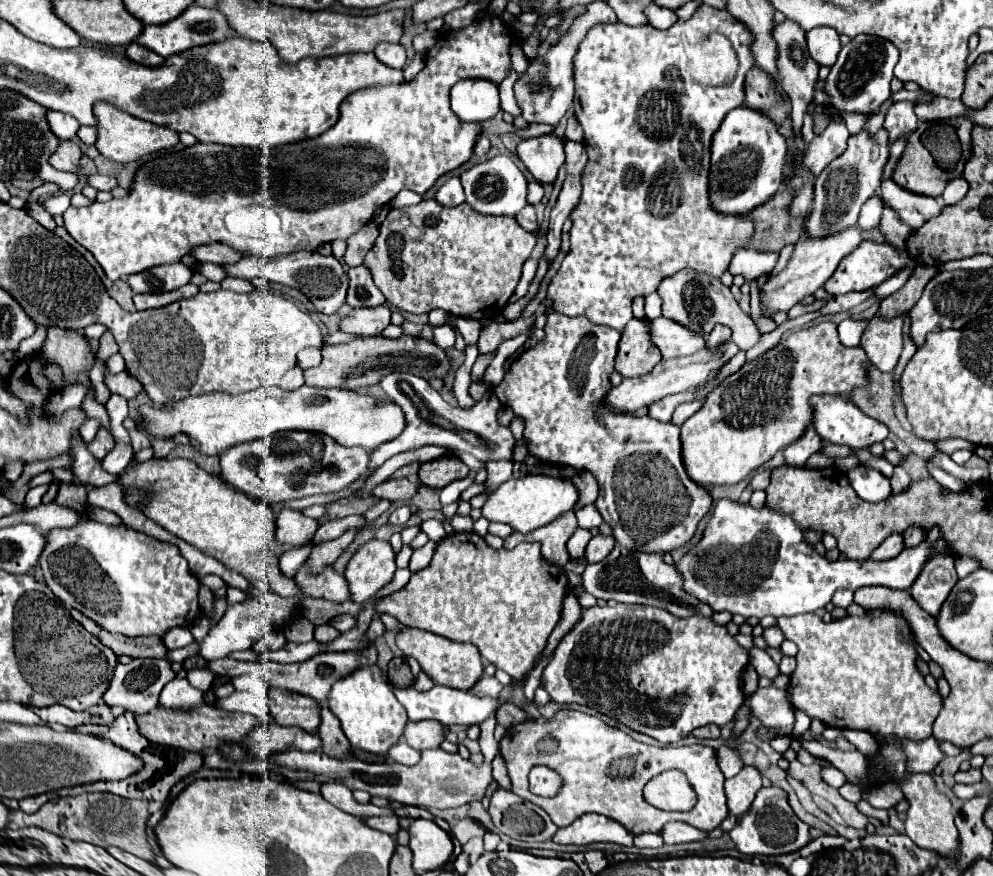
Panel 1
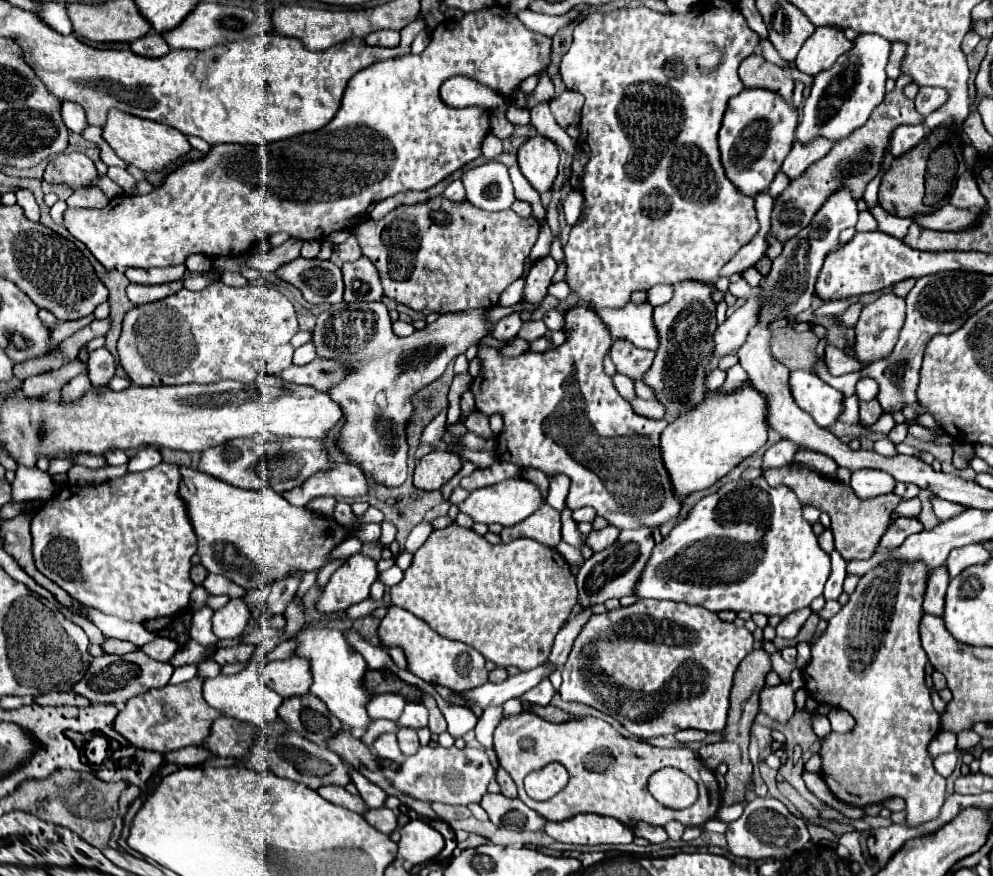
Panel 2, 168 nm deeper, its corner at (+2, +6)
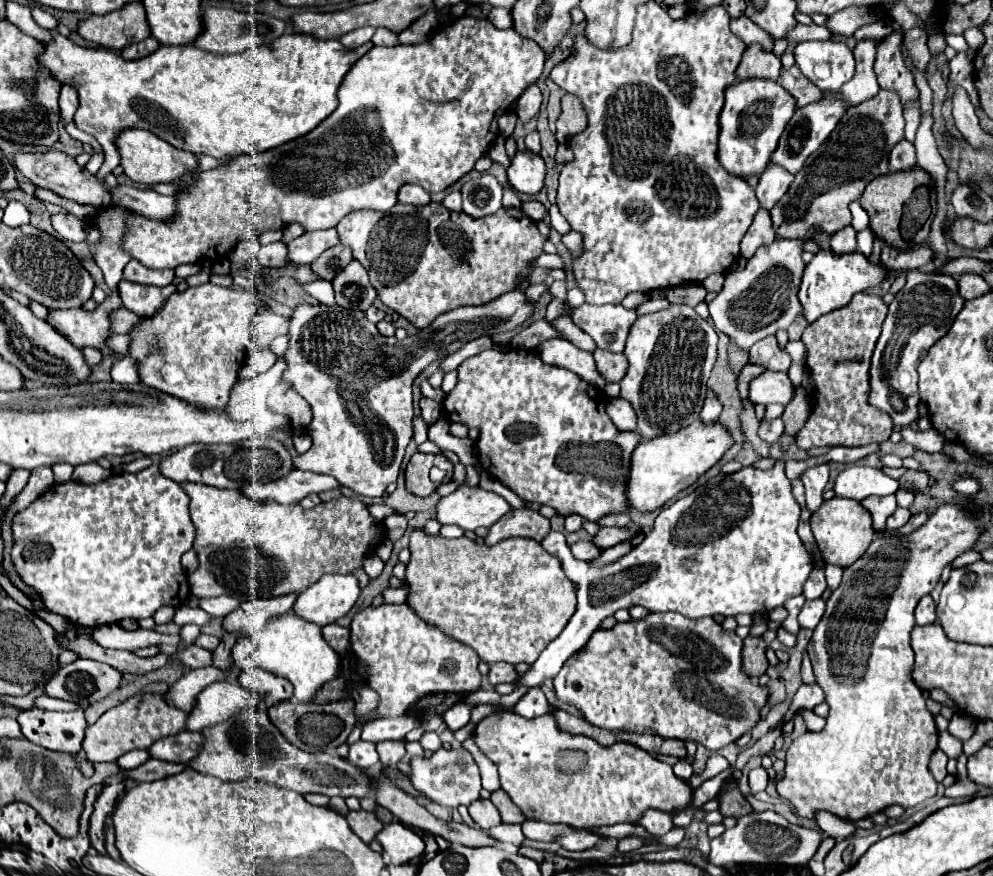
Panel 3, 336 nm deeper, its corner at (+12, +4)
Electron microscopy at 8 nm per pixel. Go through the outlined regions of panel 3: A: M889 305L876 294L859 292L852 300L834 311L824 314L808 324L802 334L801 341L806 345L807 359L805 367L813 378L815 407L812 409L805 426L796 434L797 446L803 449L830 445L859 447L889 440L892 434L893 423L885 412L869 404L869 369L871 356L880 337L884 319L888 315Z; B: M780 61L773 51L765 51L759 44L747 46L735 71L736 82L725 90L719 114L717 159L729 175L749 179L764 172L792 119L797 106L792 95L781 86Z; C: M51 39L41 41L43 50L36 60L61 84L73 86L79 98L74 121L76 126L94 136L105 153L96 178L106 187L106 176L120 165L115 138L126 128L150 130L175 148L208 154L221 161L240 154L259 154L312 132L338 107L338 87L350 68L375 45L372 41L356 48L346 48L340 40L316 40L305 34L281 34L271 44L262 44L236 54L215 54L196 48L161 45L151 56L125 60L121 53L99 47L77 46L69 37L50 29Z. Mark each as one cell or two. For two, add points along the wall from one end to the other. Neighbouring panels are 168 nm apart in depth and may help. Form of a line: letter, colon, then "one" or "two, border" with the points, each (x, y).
A: one
B: two, border (736, 82), (748, 78), (765, 78), (779, 82)
C: one

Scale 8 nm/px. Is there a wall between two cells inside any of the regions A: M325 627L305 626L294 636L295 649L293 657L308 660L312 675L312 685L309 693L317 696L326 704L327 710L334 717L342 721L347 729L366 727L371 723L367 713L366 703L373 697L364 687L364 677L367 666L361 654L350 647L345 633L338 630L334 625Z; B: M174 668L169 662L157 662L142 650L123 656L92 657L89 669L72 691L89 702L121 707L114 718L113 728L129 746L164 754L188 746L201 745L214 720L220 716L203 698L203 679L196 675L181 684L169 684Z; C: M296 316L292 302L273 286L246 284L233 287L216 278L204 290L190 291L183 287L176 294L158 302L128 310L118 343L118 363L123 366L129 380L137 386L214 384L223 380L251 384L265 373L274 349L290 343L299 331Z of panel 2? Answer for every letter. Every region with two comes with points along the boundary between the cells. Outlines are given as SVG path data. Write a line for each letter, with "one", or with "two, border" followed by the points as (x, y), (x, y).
A: one
B: two, border (168, 684), (162, 687), (147, 689), (143, 693), (128, 699), (120, 706)
C: one

